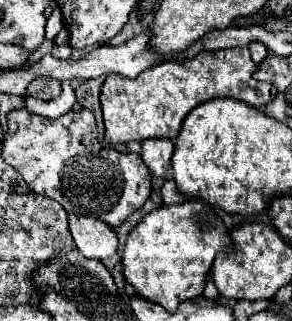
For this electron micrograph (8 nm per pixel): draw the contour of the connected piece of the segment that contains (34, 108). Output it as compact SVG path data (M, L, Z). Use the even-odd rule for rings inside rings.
M70 81L62 82L62 92L53 98L51 102L45 102L45 100L35 100L35 98L27 98L25 100L25 108L29 112L35 112L39 116L45 116L45 118L57 118L57 116L63 116L67 114L75 104L75 92L71 88Z

